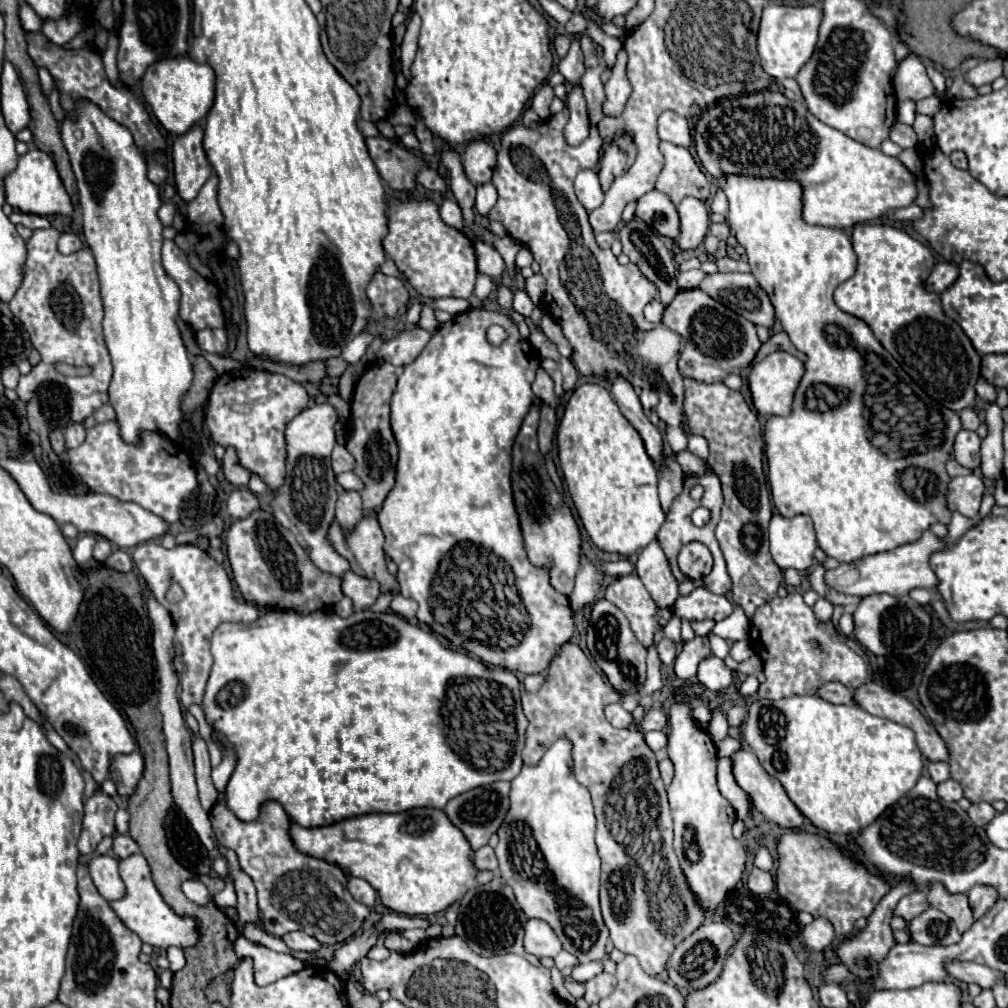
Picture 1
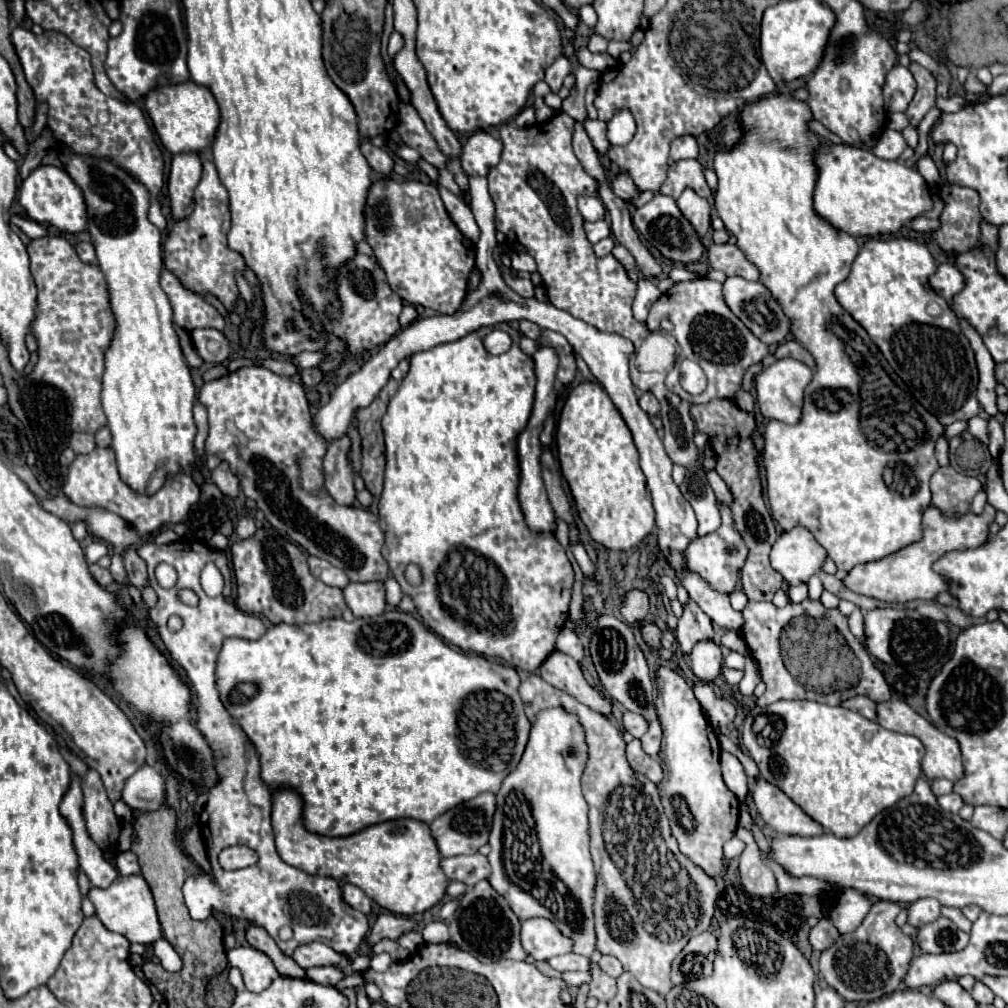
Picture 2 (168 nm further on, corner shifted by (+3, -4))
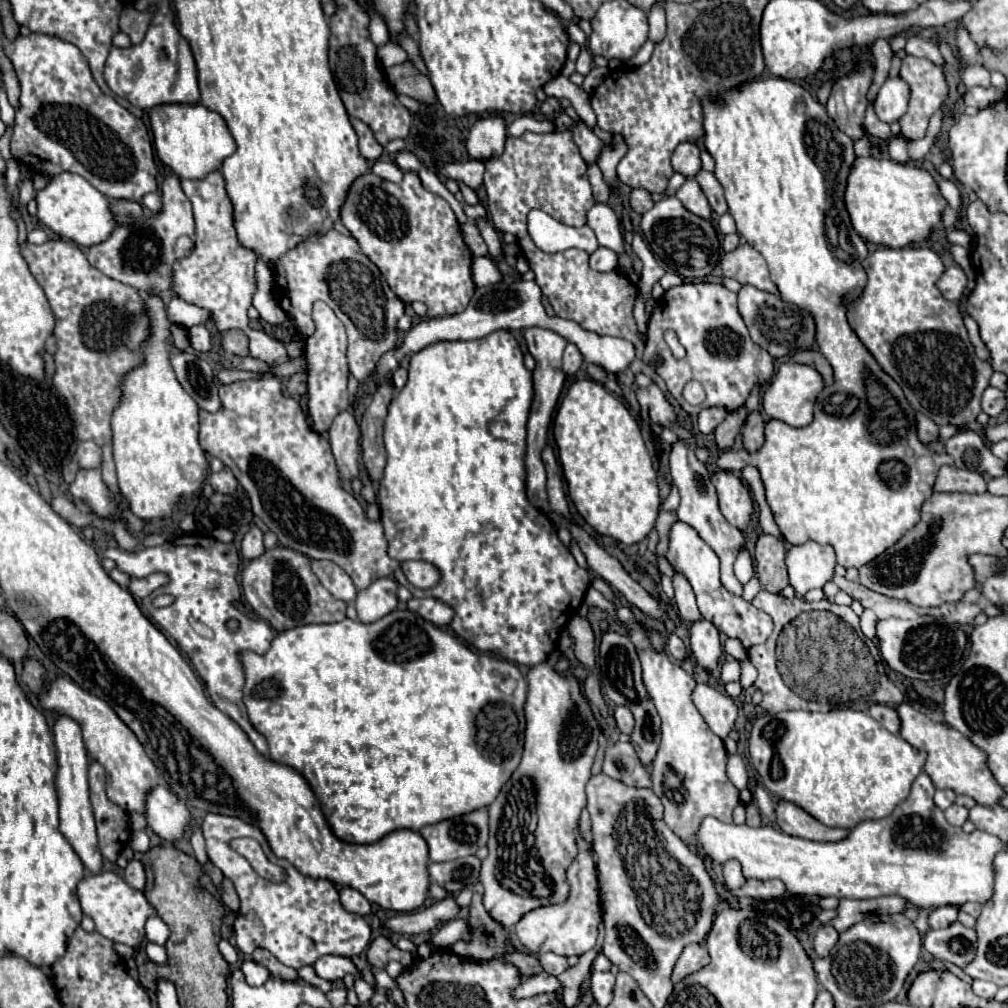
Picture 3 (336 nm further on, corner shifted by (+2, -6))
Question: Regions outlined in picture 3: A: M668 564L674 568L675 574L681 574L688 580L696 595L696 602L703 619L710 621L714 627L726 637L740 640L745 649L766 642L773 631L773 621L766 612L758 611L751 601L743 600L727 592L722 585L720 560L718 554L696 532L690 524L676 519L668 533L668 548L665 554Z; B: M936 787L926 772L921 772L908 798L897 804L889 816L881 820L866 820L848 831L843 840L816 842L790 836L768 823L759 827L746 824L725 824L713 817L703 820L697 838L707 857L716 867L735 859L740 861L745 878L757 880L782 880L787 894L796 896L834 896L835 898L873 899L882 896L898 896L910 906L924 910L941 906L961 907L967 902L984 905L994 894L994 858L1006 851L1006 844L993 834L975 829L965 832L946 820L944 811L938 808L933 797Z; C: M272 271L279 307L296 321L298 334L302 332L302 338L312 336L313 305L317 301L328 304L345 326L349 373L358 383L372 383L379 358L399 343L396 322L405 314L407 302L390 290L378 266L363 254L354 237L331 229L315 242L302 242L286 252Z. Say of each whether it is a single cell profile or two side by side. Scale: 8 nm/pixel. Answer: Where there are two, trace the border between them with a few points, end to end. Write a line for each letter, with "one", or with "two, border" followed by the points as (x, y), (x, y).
A: one
B: one
C: one

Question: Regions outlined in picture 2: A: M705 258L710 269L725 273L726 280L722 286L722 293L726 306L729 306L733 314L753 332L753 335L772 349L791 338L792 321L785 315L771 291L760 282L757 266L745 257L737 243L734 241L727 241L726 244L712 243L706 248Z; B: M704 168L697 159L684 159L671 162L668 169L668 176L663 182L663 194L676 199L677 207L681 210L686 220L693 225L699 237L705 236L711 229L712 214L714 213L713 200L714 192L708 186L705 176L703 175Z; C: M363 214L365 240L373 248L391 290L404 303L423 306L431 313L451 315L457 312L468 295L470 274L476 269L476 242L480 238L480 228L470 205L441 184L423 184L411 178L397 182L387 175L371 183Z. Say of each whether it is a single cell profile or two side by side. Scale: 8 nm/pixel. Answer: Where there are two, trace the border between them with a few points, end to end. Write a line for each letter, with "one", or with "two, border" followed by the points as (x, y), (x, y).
A: two, border (726, 277), (739, 275), (746, 279), (759, 281)
B: two, border (675, 198), (689, 187), (698, 195), (710, 200)
C: two, border (435, 184), (449, 217), (456, 227), (475, 243)

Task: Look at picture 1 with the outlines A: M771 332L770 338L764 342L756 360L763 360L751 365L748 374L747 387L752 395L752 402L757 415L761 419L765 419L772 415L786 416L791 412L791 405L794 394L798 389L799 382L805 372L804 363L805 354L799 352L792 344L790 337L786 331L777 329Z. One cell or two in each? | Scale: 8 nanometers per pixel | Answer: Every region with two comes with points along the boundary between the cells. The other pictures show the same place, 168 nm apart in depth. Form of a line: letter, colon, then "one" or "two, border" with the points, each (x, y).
A: two, border (763, 359), (771, 351), (782, 350), (791, 353), (802, 361)

